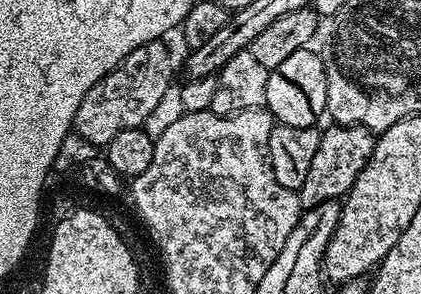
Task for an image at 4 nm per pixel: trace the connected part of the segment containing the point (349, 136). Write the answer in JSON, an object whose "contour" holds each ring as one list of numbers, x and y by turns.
{"contour":[[335,123,329,124,329,126,328,130,325,128,321,132,318,151,315,152,314,160,310,163,310,172,306,175,306,183,302,183,302,187,298,191,301,210,318,207,318,203,340,201,341,198,352,190,353,183,358,179,362,167,366,167,366,163,376,146,376,137,371,129,361,125,337,125]]}

